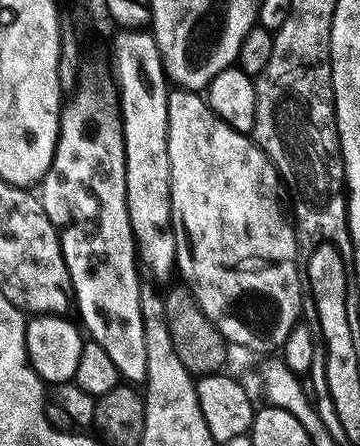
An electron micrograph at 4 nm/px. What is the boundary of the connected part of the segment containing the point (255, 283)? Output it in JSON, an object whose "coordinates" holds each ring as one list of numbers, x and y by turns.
{"coordinates":[[185,89,171,90,166,96,166,104,168,105,170,220,176,241,174,261,177,274,179,276,182,274,181,282,190,288,190,292,194,294,194,300,200,305,200,309,206,314,208,321,212,321,212,325,216,325,216,329,220,329,227,344,234,346,235,343,236,346,243,347,246,351,277,352,284,345,288,333,292,333,292,329,299,326,298,314,302,311,302,295,304,299,304,283,300,278,300,263,297,263,299,236,296,234,291,220,287,216,287,220,282,216,282,207,278,204,278,187,280,191,278,170,270,163,269,157,262,152,261,147,250,135,242,135,224,121,220,121,220,117,210,108,210,104,199,92]]}

